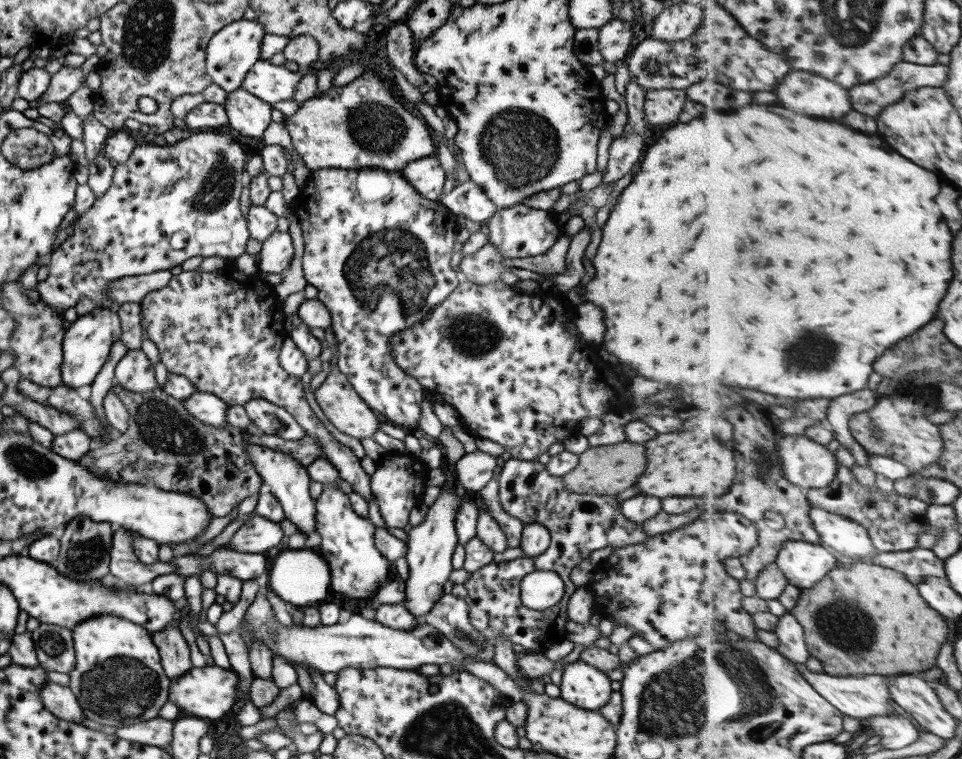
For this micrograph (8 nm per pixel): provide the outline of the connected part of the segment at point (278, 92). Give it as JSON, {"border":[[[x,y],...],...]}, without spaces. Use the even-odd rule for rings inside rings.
{"border":[[[265,60],[257,61],[245,73],[240,87],[268,105],[291,100],[297,83],[303,74],[311,71],[311,65],[299,66],[297,72],[291,72]]]}

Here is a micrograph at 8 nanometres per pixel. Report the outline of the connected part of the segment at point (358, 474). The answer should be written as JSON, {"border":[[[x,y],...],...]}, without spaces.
{"border":[[[228,264],[225,269],[214,272],[201,272],[199,269],[182,271],[177,276],[172,276],[167,286],[149,292],[138,304],[141,309],[141,337],[147,338],[156,346],[159,361],[165,366],[167,373],[185,376],[191,381],[194,391],[213,394],[228,407],[261,398],[283,408],[305,430],[307,436],[315,438],[324,457],[337,470],[339,479],[350,484],[351,491],[363,499],[369,500],[372,497],[370,476],[359,465],[360,460],[349,447],[333,439],[325,424],[309,408],[301,388],[301,379],[287,374],[279,366],[278,354],[288,332],[285,329],[286,316],[283,307],[271,286],[266,286],[257,275],[241,275],[241,272],[237,272]]]}

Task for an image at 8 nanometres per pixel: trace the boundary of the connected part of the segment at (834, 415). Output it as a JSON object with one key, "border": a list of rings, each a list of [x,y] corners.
{"border":[[[858,390],[833,399],[828,411],[826,424],[833,427],[834,432],[837,433],[836,439],[850,451],[856,460],[855,464],[859,466],[869,467],[869,454],[851,434],[849,421],[855,413],[865,413],[874,408],[878,400],[879,395],[875,390]]]}

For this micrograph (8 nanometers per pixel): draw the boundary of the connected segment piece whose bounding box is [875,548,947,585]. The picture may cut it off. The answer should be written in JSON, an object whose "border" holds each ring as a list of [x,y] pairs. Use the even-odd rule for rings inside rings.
{"border":[[[917,548],[905,552],[880,552],[875,564],[905,574],[909,582],[917,585],[927,576],[945,577],[945,561],[933,550]]]}

